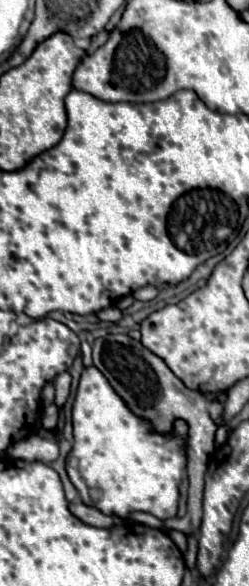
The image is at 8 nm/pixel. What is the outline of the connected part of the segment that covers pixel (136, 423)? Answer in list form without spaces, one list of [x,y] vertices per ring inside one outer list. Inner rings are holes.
[[[95,366],[85,368],[81,374],[71,420],[73,448],[65,460],[65,470],[85,504],[119,518],[129,516],[133,510],[149,512],[157,518],[173,518],[177,514],[179,484],[187,466],[187,424],[183,420],[175,420],[167,436],[155,432],[145,418],[129,410]],[[91,488],[101,490],[99,500],[91,500]]]

